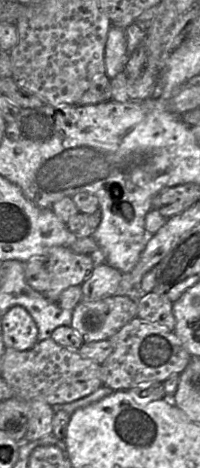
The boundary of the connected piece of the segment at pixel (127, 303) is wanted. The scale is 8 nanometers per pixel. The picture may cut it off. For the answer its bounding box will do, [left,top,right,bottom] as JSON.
[70,295,137,343]

